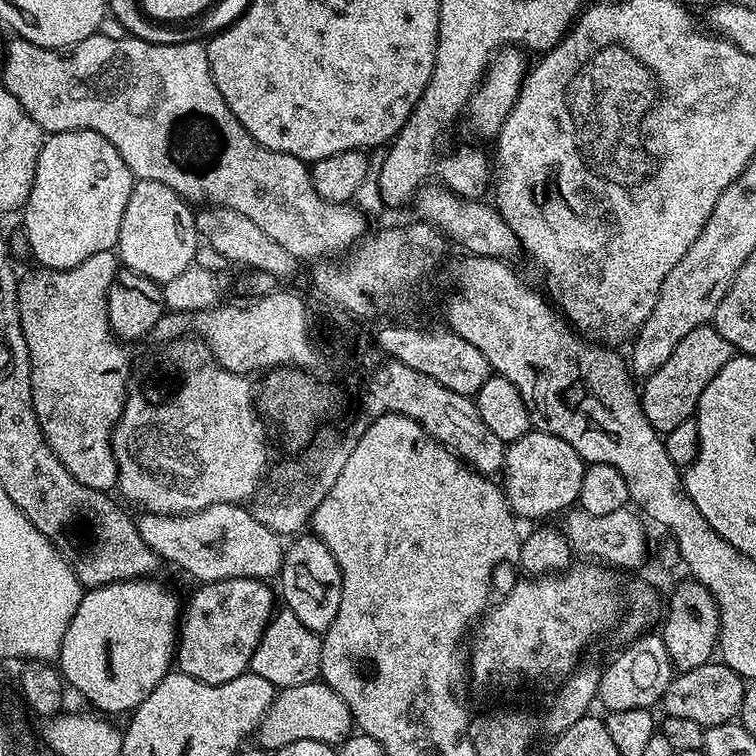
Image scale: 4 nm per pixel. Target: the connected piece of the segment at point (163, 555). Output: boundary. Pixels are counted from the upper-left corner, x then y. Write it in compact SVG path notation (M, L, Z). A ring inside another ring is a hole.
M243 503L216 504L180 515L145 511L142 518L135 521L136 529L138 534L142 534L142 542L146 542L146 546L150 546L150 550L154 550L154 554L158 554L161 561L168 563L169 560L170 563L177 564L186 575L193 576L196 582L209 584L239 576L271 581L280 575L285 545L274 530L266 528L259 515L251 516L244 507Z

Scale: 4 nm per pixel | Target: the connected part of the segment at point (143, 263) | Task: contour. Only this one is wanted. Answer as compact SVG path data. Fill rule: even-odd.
M136 180L133 183L116 243L123 267L163 286L194 264L200 243L196 217L188 201L170 190L170 186L162 186L162 182Z

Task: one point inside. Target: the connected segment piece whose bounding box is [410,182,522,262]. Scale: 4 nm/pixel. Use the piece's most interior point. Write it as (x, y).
(479, 228)

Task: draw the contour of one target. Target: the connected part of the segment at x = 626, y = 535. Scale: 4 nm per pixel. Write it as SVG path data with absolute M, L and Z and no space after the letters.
M627 507L614 510L614 514L590 514L583 510L572 510L563 517L562 531L568 539L573 553L580 558L595 558L620 568L633 568L639 570L650 556L648 536L644 533L645 521L635 511L628 512Z

